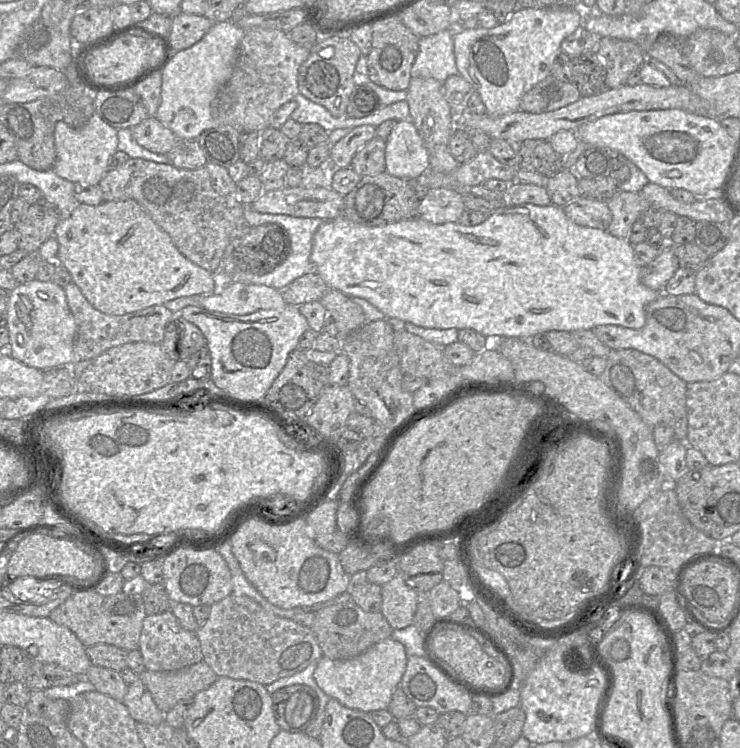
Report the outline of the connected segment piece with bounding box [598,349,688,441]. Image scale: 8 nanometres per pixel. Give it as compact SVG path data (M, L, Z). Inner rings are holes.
M636 349L611 350L607 356L607 364L601 380L635 412L650 427L660 423L670 425L675 432L675 439L685 441L688 433L688 413L686 407L687 383L675 375L657 358Z

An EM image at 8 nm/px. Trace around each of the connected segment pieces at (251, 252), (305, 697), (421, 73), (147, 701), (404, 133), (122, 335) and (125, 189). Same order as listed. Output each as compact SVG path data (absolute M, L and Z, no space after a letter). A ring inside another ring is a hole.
M277 224L250 227L241 238L231 241L235 267L256 275L273 271L289 253L290 238L287 231Z
M291 685L277 690L271 696L275 720L282 731L304 732L315 720L319 701L310 687Z
M454 29L420 37L411 77L434 78L444 83L448 77L458 74L453 37Z
M140 679L128 686L122 702L136 722L158 725L164 721L165 713L157 707L150 692Z
M397 122L386 140L385 171L398 178L422 179L429 169L429 151L413 122Z
M73 281L64 287L64 291L76 323L73 344L74 361L92 360L110 348L130 342L161 344L166 325L175 320L175 315L178 315L164 305L154 305L124 315L108 315L95 309Z
M130 158L116 169L109 169L99 186L104 202L132 199L138 202L153 221L169 234L177 249L196 265L215 272L222 258L228 253L231 232L236 222L243 217L244 205L236 193L236 183L231 179L227 168L214 163L206 163L194 170L180 169L172 164L162 164L142 158Z

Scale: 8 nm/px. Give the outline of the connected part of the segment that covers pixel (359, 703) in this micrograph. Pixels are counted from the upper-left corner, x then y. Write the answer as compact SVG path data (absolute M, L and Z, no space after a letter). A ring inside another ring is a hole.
M387 638L359 656L347 660L321 657L313 676L320 689L341 705L366 713L388 709L393 692L400 685L408 656L402 643Z

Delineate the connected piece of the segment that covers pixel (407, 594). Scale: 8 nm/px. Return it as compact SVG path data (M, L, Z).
M399 568L396 575L381 586L381 596L380 612L392 629L403 629L413 624L419 592L406 583Z

